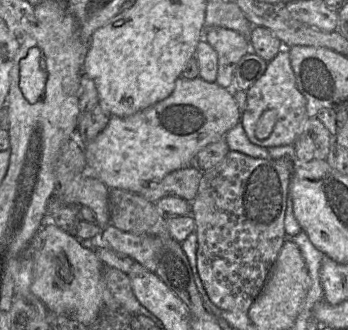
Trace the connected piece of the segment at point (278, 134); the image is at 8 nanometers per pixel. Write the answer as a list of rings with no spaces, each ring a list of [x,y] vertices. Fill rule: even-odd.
[[[282,48],[269,62],[264,74],[246,91],[247,104],[242,112],[241,123],[248,139],[255,145],[266,149],[276,146],[293,145],[304,130],[309,119],[306,99],[296,87],[296,77],[291,66],[289,48]],[[266,110],[277,111],[277,121],[270,136],[260,140],[255,135],[256,125]]]

